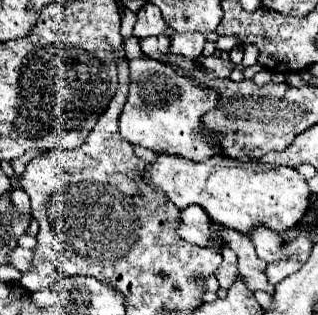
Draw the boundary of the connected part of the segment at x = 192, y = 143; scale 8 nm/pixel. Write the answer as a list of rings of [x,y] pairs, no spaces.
[[[149,57],[131,59],[129,69],[131,69],[129,99],[119,117],[121,135],[129,143],[141,145],[155,153],[183,157],[195,163],[207,161],[213,155],[225,155],[221,141],[209,137],[209,133],[203,131],[201,123],[203,115],[213,111],[219,103],[219,93],[211,85],[197,79],[191,81],[189,77],[181,77],[171,67],[153,61]]]

